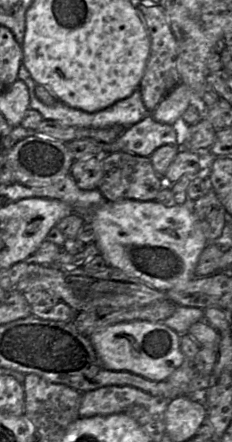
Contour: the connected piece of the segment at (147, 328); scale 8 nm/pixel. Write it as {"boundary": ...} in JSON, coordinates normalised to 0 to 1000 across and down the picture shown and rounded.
{"boundary":[[[578,724],[504,731],[379,762],[440,826],[483,839],[547,839],[655,862],[711,862],[797,821],[776,756],[707,729]]]}

